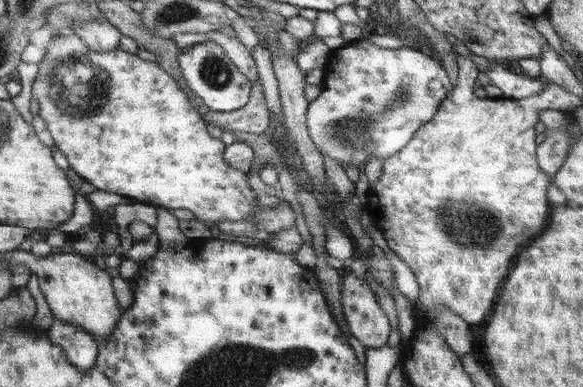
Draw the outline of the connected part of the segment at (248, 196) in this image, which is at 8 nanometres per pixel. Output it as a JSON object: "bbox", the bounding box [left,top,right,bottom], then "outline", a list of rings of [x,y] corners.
{"bbox":[32,35,266,225],"outline":[[[53,35],[46,42],[46,53],[41,62],[39,62],[40,71],[36,80],[32,82],[32,100],[38,102],[40,108],[39,115],[46,123],[50,134],[55,142],[58,150],[67,158],[69,168],[74,170],[83,180],[87,180],[96,186],[97,189],[104,192],[113,192],[130,199],[135,202],[150,204],[158,207],[166,207],[179,209],[183,208],[191,210],[196,216],[196,220],[211,225],[220,222],[242,222],[242,220],[250,220],[256,211],[265,209],[266,206],[259,204],[257,200],[258,194],[248,186],[246,172],[234,170],[226,160],[223,159],[223,152],[227,146],[222,144],[222,139],[212,138],[206,132],[206,122],[202,120],[202,116],[198,114],[198,110],[194,108],[194,104],[188,100],[188,96],[182,92],[180,85],[167,73],[165,69],[156,66],[155,62],[138,58],[137,53],[126,52],[124,49],[116,49],[108,52],[96,52],[89,47],[86,41],[83,41],[78,35]]]}

